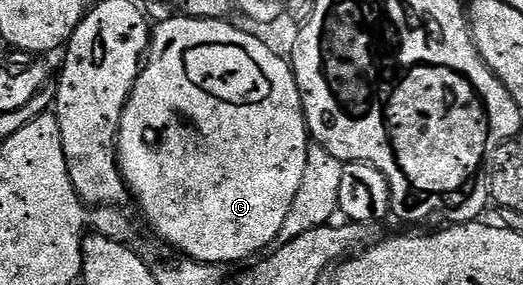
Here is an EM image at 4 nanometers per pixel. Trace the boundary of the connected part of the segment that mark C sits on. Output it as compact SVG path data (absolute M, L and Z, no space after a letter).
M174 16L170 20L165 22L155 23L154 29L156 31L152 34L152 43L148 46L148 59L145 57L143 59L142 65L140 67L140 75L138 80L134 84L134 88L130 92L128 97L128 103L126 108L122 112L122 120L120 121L120 131L116 137L116 157L120 159L120 171L124 177L125 184L128 185L131 197L136 198L136 202L140 205L140 210L144 213L144 218L146 221L152 225L152 230L161 238L164 242L169 242L176 250L181 250L184 253L183 257L185 259L194 262L209 262L215 266L221 264L229 264L228 262L244 262L247 258L255 259L256 253L259 250L267 251L269 247L279 239L280 233L282 232L282 224L286 224L286 216L290 212L290 204L294 204L294 196L298 196L298 188L302 184L302 172L306 172L306 156L308 155L308 148L310 145L310 135L308 133L308 124L304 116L304 105L300 99L300 89L296 83L296 77L292 71L289 59L284 58L276 50L271 50L266 43L260 38L255 38L252 34L247 34L244 30L239 30L236 26L231 26L231 21L225 20L223 18L189 18L187 16Z

